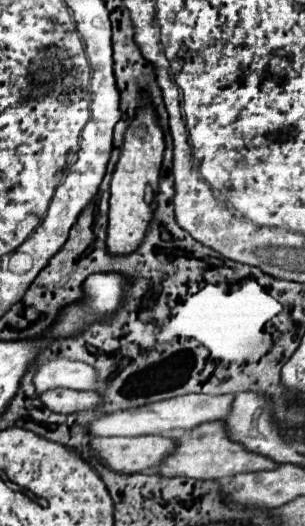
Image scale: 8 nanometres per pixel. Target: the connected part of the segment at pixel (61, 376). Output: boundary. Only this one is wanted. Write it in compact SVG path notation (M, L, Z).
M54 357L52 361L38 367L34 385L38 395L58 387L76 389L76 391L92 391L98 385L98 371L82 361Z

